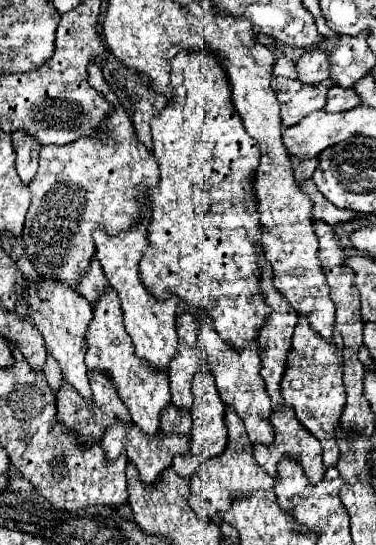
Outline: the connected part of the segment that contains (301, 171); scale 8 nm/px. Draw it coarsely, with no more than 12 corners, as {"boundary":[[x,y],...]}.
{"boundary":[[292,156],[296,180],[310,178],[318,158],[298,160]]}

